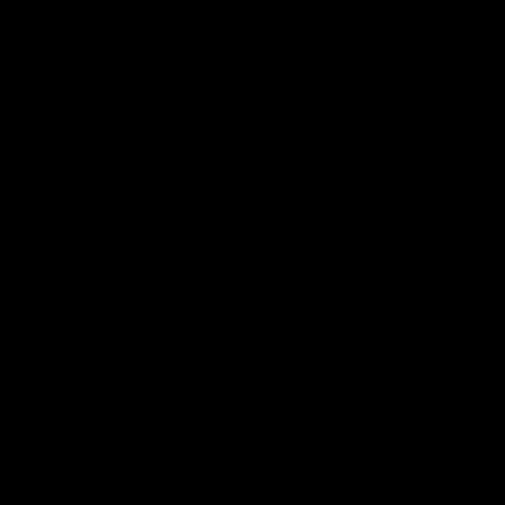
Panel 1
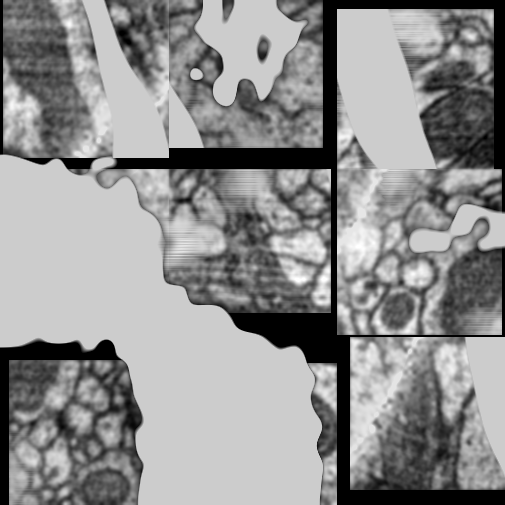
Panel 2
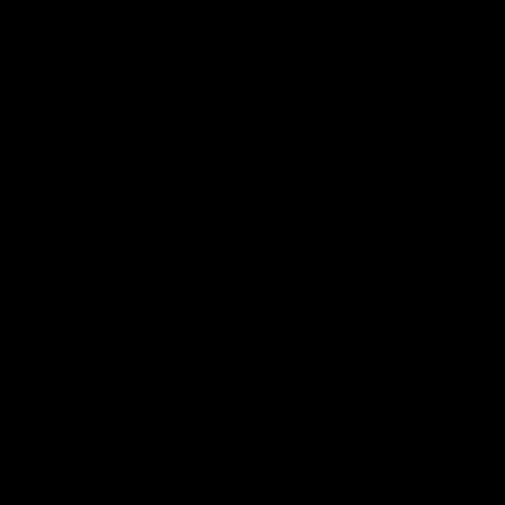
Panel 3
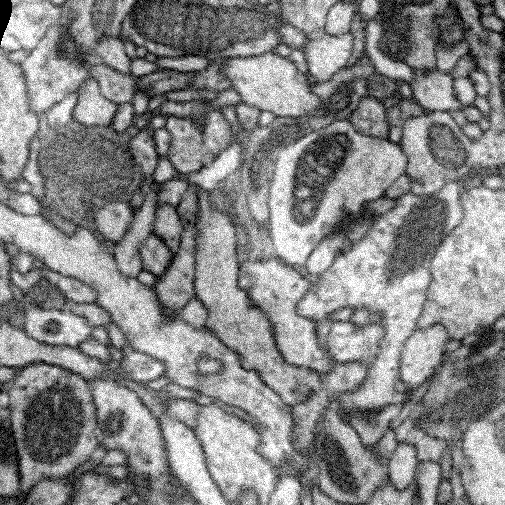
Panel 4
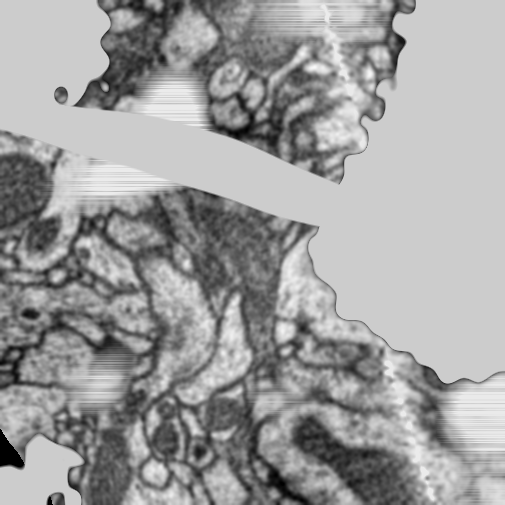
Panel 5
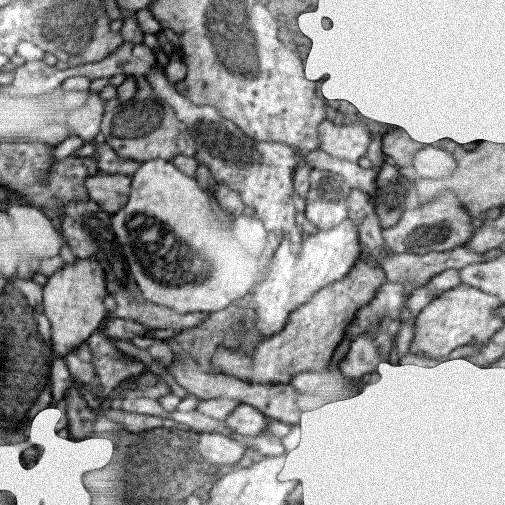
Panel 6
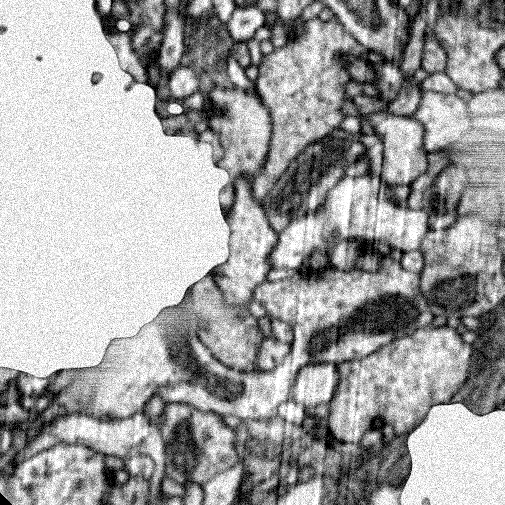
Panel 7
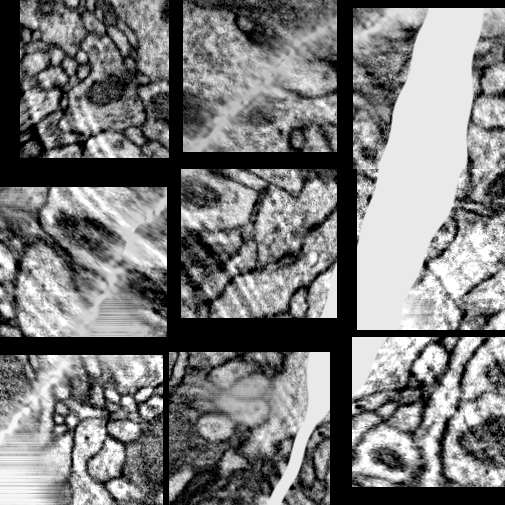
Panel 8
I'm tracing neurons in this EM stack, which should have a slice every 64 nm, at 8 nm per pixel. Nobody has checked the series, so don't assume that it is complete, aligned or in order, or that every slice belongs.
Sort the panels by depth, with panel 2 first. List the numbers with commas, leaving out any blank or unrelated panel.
2, 5, 6, 4, 8, 7

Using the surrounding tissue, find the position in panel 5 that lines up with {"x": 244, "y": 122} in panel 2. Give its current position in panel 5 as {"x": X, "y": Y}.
{"x": 89, "y": 316}

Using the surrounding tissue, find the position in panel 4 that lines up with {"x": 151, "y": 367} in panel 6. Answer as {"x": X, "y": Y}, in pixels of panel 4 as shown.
{"x": 209, "y": 155}

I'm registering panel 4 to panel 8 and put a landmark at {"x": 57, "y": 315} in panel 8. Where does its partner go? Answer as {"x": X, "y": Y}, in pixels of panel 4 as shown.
{"x": 267, "y": 94}

